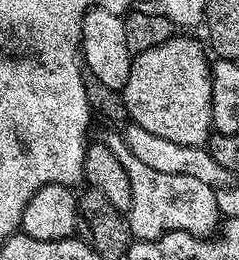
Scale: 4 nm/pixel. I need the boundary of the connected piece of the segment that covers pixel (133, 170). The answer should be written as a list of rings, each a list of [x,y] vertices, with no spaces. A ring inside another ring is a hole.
[[[109,138],[107,145],[128,174],[132,206],[126,214],[128,227],[137,240],[157,239],[171,231],[185,231],[191,235],[208,237],[219,228],[222,214],[216,200],[217,188],[202,184],[197,178],[160,173],[147,165],[142,165],[124,144],[123,138]]]

